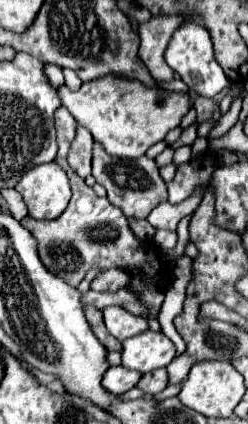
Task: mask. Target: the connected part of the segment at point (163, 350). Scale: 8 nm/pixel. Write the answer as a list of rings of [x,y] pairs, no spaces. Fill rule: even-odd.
[[[152,330],[126,338],[122,346],[124,346],[122,366],[138,370],[142,374],[168,366],[176,354],[172,340],[168,340],[162,332],[152,332]]]

